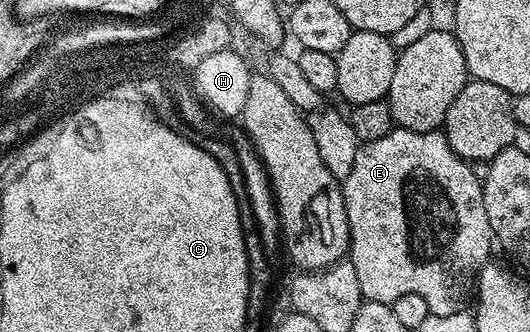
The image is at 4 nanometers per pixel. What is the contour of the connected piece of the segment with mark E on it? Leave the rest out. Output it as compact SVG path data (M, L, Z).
M396 126L385 137L377 141L369 141L360 146L357 153L357 161L353 161L353 169L347 179L342 180L343 200L345 201L345 213L349 221L349 233L351 245L349 248L349 261L353 269L357 269L357 281L361 285L361 293L364 300L369 303L392 303L397 297L405 297L405 293L417 293L425 297L425 305L429 305L431 314L444 315L445 313L457 313L468 306L467 298L472 298L477 287L479 270L487 266L492 258L493 236L489 217L485 217L485 201L483 200L483 185L480 176L475 176L476 168L466 159L462 159L449 145L446 134L438 131L410 131L404 127Z

